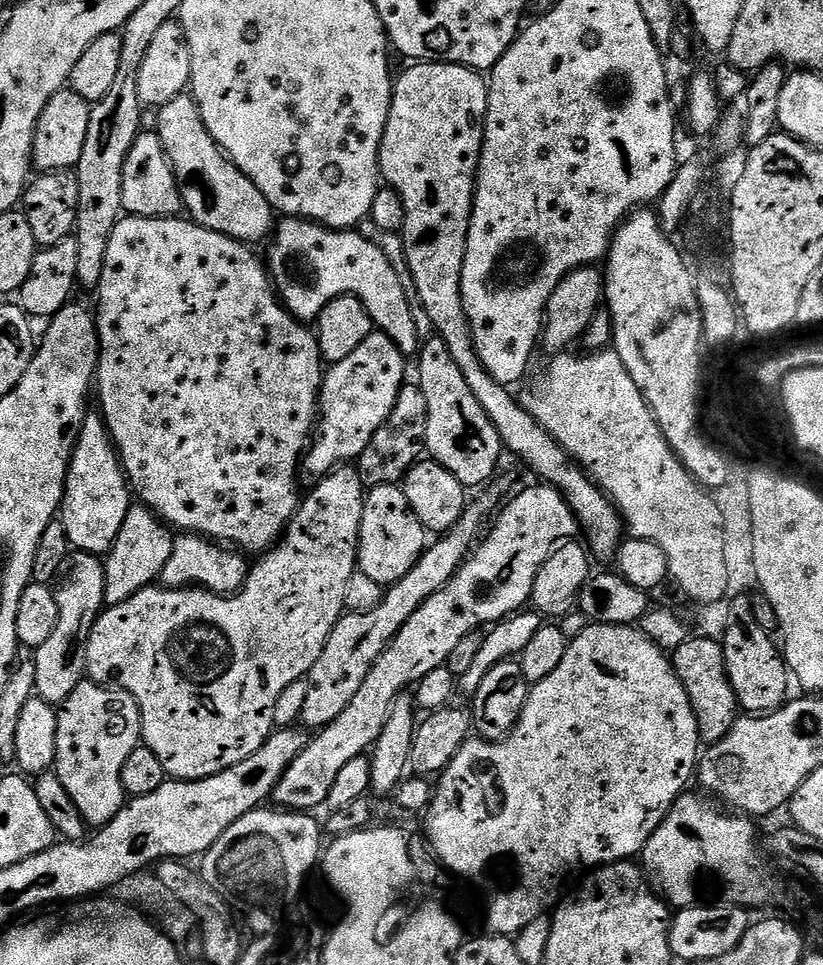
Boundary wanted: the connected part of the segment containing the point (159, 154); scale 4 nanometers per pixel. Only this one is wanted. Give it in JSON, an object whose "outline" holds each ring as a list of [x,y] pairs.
{"outline":[[[144,130],[137,136],[122,172],[122,206],[130,216],[146,218],[176,218],[182,212],[182,184],[164,153],[160,137],[155,131]]]}

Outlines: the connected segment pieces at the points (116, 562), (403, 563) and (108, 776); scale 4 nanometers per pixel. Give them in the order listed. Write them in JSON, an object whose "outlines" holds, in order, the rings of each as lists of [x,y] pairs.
{"outlines":[[[[139,502],[133,503],[122,521],[122,530],[114,538],[114,546],[103,561],[106,590],[105,605],[121,604],[126,598],[134,598],[142,589],[155,585],[162,574],[162,566],[170,558],[174,532],[151,508]]],[[[398,484],[390,486],[378,486],[371,489],[364,498],[364,513],[362,514],[362,526],[360,527],[360,546],[358,549],[358,568],[366,574],[366,578],[374,578],[374,582],[385,586],[396,584],[410,570],[414,570],[416,563],[420,561],[420,555],[424,553],[426,547],[426,529],[422,522],[410,510],[410,502],[406,502],[406,494],[403,487]]],[[[91,682],[80,684],[58,712],[57,778],[66,786],[85,825],[99,830],[109,824],[126,803],[122,766],[141,743],[138,702],[128,692]]]]}

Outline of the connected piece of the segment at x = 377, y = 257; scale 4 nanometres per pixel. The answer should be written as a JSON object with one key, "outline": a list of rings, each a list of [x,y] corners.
{"outline":[[[284,218],[281,221],[281,224],[279,221],[275,225],[270,243],[267,245],[269,248],[266,267],[271,275],[276,295],[280,297],[289,314],[301,322],[312,322],[322,314],[322,310],[330,302],[334,302],[334,298],[357,296],[370,314],[373,325],[396,343],[405,358],[415,357],[422,346],[422,339],[417,327],[414,326],[406,291],[402,288],[402,279],[395,273],[386,254],[356,230],[333,230],[311,220],[299,218]]]}

